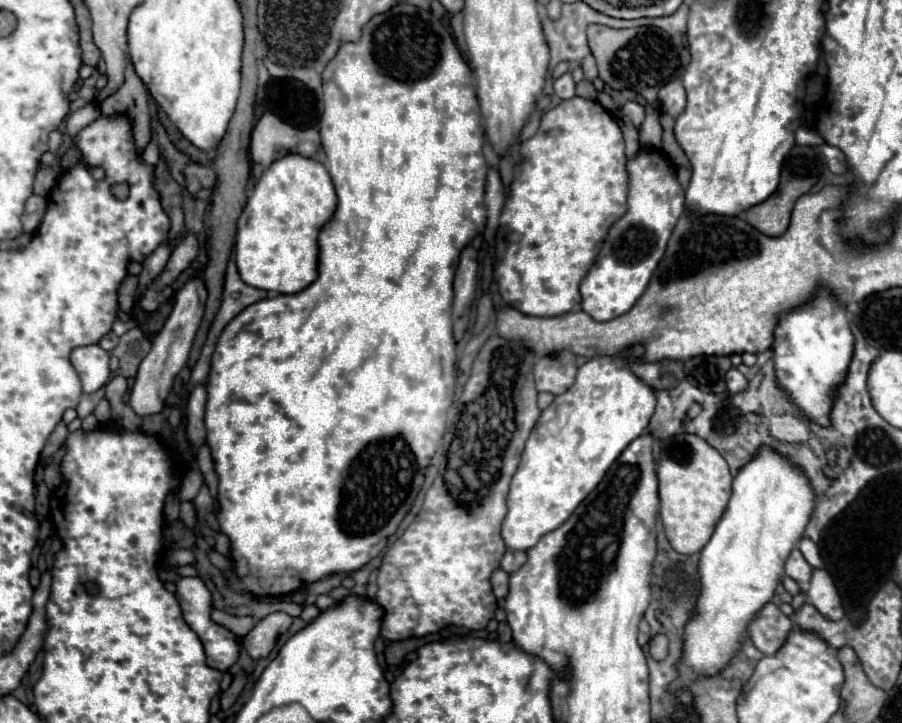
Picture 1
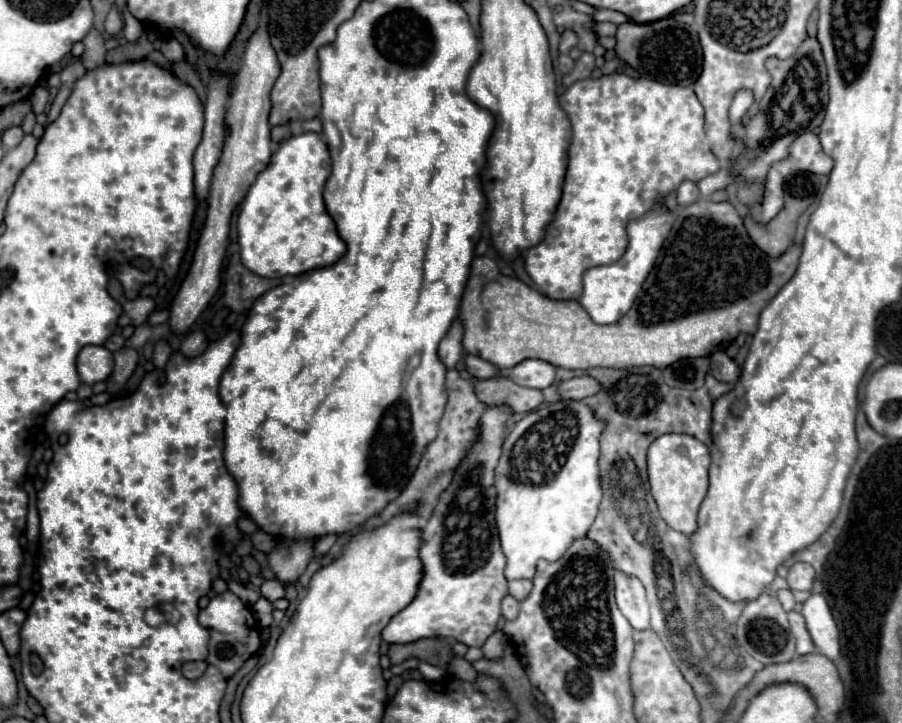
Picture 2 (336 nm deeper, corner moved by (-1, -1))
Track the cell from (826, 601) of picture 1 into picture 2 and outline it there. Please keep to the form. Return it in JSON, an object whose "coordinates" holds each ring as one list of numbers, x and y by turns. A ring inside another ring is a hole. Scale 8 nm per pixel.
{"coordinates":[[811,595,803,603,801,613,805,617,805,627,817,647,817,653,835,661,839,657,839,629,833,621,829,605,825,603,825,597]]}

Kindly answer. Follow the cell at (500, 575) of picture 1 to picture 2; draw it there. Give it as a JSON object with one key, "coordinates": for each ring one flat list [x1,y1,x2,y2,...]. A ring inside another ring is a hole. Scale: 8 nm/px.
{"coordinates":[[507,595,507,597,503,599,503,603,501,603,501,611,503,611,503,617,505,617,507,621,515,619,515,617,519,615,519,601,513,599,511,595]]}

